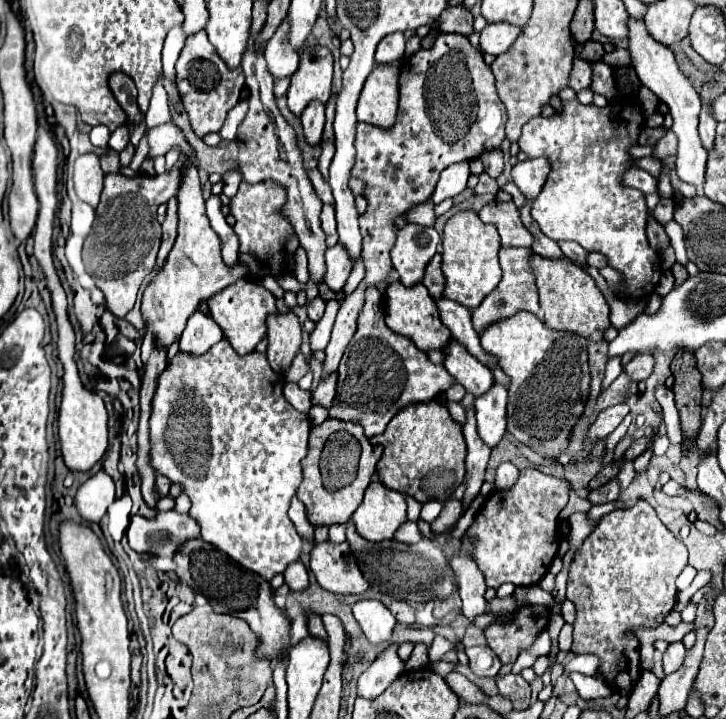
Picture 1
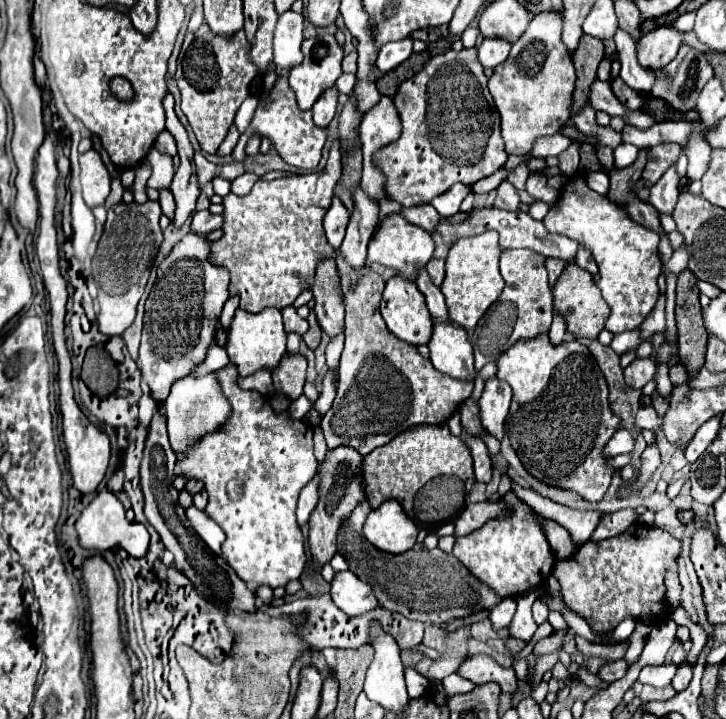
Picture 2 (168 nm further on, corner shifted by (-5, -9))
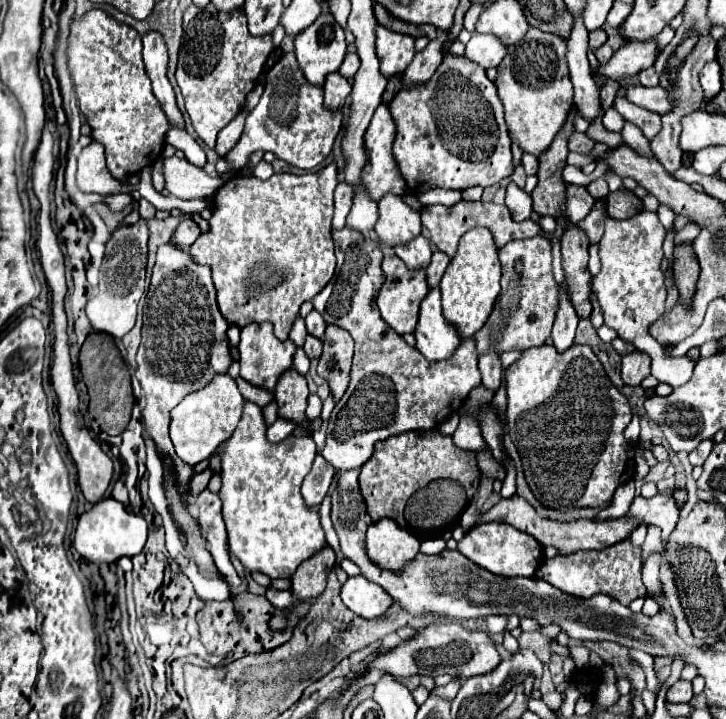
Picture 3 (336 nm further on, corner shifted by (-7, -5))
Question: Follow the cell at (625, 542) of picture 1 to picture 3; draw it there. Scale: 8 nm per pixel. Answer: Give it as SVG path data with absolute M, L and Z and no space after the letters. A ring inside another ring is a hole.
M621 541L601 551L577 551L573 555L543 559L541 567L535 571L535 577L545 579L569 595L593 597L597 593L603 593L615 597L623 605L629 605L633 599L647 595L647 589L641 581L641 549L633 547L629 541Z

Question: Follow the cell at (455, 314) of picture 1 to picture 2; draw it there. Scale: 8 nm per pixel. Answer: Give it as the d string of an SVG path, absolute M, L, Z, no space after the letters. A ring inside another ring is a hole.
M425 269L417 275L415 285L417 285L419 291L425 295L425 299L427 299L427 307L429 307L429 313L433 315L433 319L439 319L441 323L451 323L451 321L449 321L449 315L447 315L445 297L443 297L441 289L435 287L435 285L429 281L429 275L427 275Z

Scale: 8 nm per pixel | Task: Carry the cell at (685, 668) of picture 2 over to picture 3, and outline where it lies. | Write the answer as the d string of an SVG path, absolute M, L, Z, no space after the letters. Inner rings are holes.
M677 681L669 691L667 691L667 701L669 703L689 703L693 697L693 689L689 681Z

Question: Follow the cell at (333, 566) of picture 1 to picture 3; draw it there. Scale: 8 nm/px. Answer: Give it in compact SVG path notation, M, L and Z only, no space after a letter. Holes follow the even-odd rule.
M363 575L349 577L349 581L341 587L341 599L349 611L365 619L381 617L393 603L393 599L377 583L371 583Z

